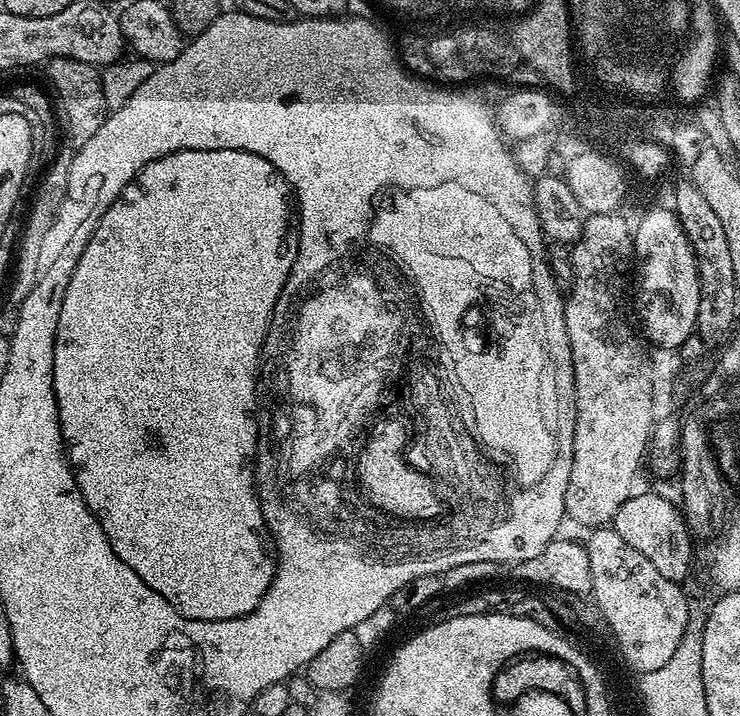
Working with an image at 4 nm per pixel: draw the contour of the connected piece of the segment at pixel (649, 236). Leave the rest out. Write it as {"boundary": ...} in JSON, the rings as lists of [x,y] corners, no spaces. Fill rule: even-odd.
{"boundary":[[[657,206],[651,211],[650,216],[646,216],[646,220],[644,220],[642,228],[640,228],[640,234],[638,234],[638,254],[640,254],[640,266],[642,266],[640,278],[642,280],[652,278],[652,282],[658,280],[658,286],[662,288],[658,292],[666,292],[668,294],[668,302],[674,304],[674,308],[690,310],[686,320],[696,322],[697,310],[700,305],[700,275],[697,274],[697,260],[692,249],[691,237],[687,236],[680,221],[682,221],[681,217],[675,214],[673,209],[668,206],[667,208]]]}

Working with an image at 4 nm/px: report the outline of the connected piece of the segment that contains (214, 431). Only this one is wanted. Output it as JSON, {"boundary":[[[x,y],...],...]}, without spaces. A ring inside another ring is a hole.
{"boundary":[[[182,150],[174,154],[166,154],[154,162],[150,162],[138,173],[134,179],[122,190],[119,200],[115,200],[102,214],[102,218],[92,229],[92,237],[88,245],[82,250],[82,258],[78,258],[78,266],[74,266],[74,274],[70,274],[70,286],[66,286],[66,298],[62,298],[62,314],[58,314],[56,327],[56,345],[54,346],[54,394],[58,406],[60,419],[60,436],[64,439],[64,447],[72,472],[76,476],[76,485],[86,502],[86,506],[96,515],[96,521],[102,526],[114,554],[150,586],[166,602],[170,602],[180,613],[191,620],[229,620],[250,614],[262,602],[266,590],[271,586],[276,573],[276,560],[273,549],[270,547],[268,527],[264,525],[260,499],[256,497],[256,477],[254,475],[254,461],[260,440],[260,426],[258,423],[258,365],[264,351],[264,339],[268,333],[268,323],[272,320],[272,311],[278,302],[278,294],[282,294],[282,286],[294,266],[294,258],[298,254],[300,230],[298,216],[294,211],[294,193],[284,181],[284,175],[276,169],[266,158],[258,154],[250,154],[246,150]]]}

